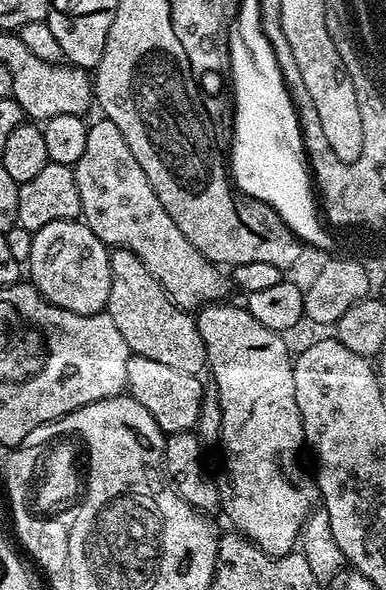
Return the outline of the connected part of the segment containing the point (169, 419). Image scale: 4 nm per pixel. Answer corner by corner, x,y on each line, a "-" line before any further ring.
133,354
127,362
125,386
128,395
157,419
161,431
172,434
196,429
206,387
201,379
200,375
187,374
187,370
175,370
172,366
166,366
164,362
155,362
155,358
143,358

